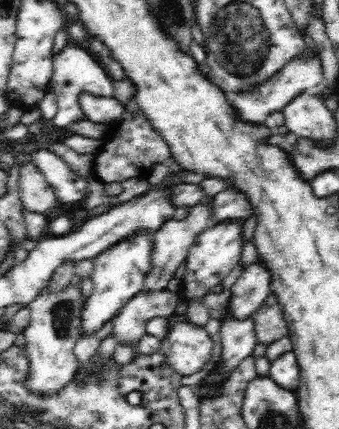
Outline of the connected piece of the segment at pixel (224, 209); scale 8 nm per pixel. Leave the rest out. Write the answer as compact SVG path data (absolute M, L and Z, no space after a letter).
M228 187L213 198L211 209L213 209L214 223L226 221L226 219L235 219L236 221L240 219L245 223L243 225L243 238L248 242L257 228L257 223L254 219L250 219L255 215L255 207L253 207L253 201L250 201L247 193Z

